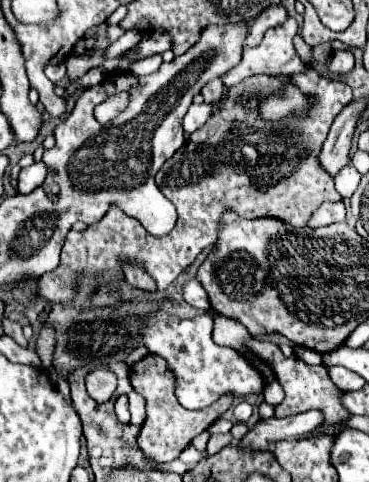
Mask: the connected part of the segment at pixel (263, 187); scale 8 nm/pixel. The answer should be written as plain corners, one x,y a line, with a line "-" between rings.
314,69
294,75
290,77
290,81
298,85
306,95
318,97
318,103
310,109
306,117
286,117
280,123
262,121
256,111
258,109
256,103
262,95
228,95
226,103
216,103
216,111
210,117
210,121
202,129
194,131
186,141
186,145
178,149
174,157
170,157
156,173
156,185
166,187
166,195
170,195
170,201
178,211
176,227
164,237
154,237
146,229
142,229
140,221
134,221
132,217
126,217
118,207
112,207
98,223
88,225
80,233
70,231
66,235
60,265
54,271
38,277
36,281
38,297
48,303
70,303
78,293
80,275
92,275
92,277
104,275
106,279
122,279
124,265
130,263
140,265
162,291
188,265
194,263
194,259
202,249
212,247
214,241
218,241
222,213
232,211
234,215
242,215
242,219
256,219
256,217
270,215
290,223
292,227
306,227
310,213
314,213
314,209
318,209
322,201
342,201
342,195
334,189
334,179
318,165
318,153
330,131
332,121
352,101
352,89
344,83
322,77

